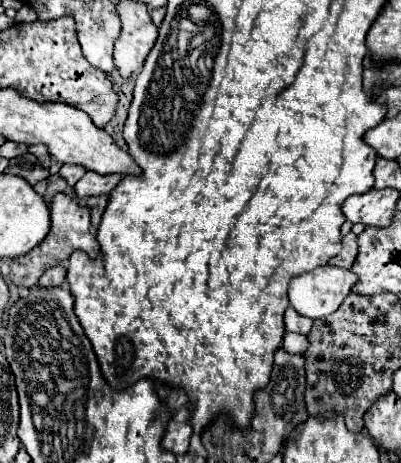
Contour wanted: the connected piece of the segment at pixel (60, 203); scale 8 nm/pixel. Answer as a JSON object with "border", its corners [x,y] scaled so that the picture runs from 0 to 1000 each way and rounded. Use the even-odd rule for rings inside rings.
{"border":[[[147,417],[127,438],[127,503],[107,525],[97,525],[87,538],[77,538],[77,546],[67,546],[67,620],[87,620],[97,598],[117,581],[137,572],[162,572],[182,542],[212,542],[227,559],[242,559],[252,538],[242,516],[227,508],[227,464],[217,443],[202,443],[187,430]]]}

